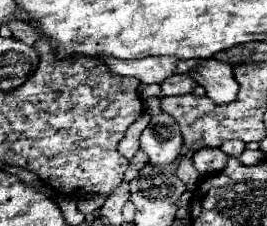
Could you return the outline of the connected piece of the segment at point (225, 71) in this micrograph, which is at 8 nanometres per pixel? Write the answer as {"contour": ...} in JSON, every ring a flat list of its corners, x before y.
{"contour":[[209,58,201,66,193,68,191,74,207,90,207,96,215,104,235,102,235,98,239,94,239,84,235,82,233,68,227,66,227,62]]}

